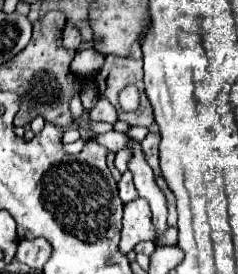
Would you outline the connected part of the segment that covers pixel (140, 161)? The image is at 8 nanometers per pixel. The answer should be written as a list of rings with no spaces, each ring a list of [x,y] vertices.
[[[139,142],[131,144],[133,150],[133,158],[129,162],[129,172],[135,178],[135,188],[139,192],[141,198],[145,198],[151,206],[153,212],[153,226],[157,232],[157,238],[161,238],[167,232],[167,200],[163,190],[157,186],[153,170],[149,168],[149,164],[145,164],[145,158],[141,156],[141,148]]]

